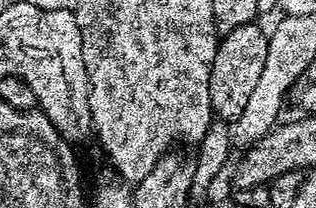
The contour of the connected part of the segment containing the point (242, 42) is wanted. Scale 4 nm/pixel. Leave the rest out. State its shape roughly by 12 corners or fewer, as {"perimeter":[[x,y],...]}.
{"perimeter":[[253,21],[217,42],[213,116],[228,125],[265,66],[269,36]]}

